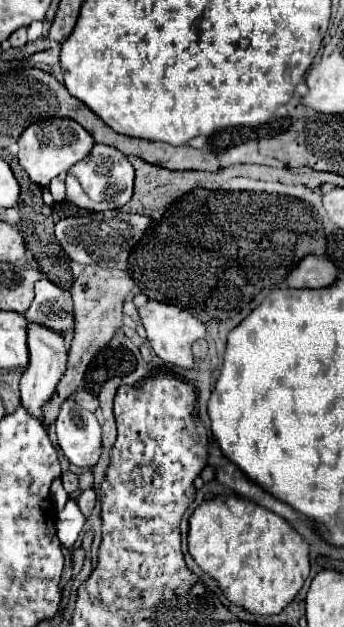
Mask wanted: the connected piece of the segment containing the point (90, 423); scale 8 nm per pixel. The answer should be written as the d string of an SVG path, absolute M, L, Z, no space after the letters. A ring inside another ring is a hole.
M74 398L62 402L56 418L58 444L70 464L90 470L100 458L100 424L94 412L80 408Z

